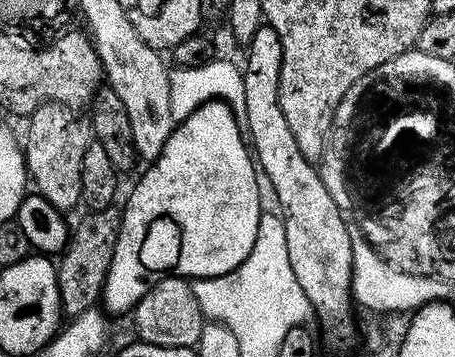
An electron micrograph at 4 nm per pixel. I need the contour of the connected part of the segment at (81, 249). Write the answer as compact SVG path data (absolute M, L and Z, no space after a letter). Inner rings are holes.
M116 208L93 210L72 230L64 255L58 258L56 279L60 293L60 308L65 315L80 315L95 307L105 293L104 281L114 270L114 244L118 244L121 211Z

